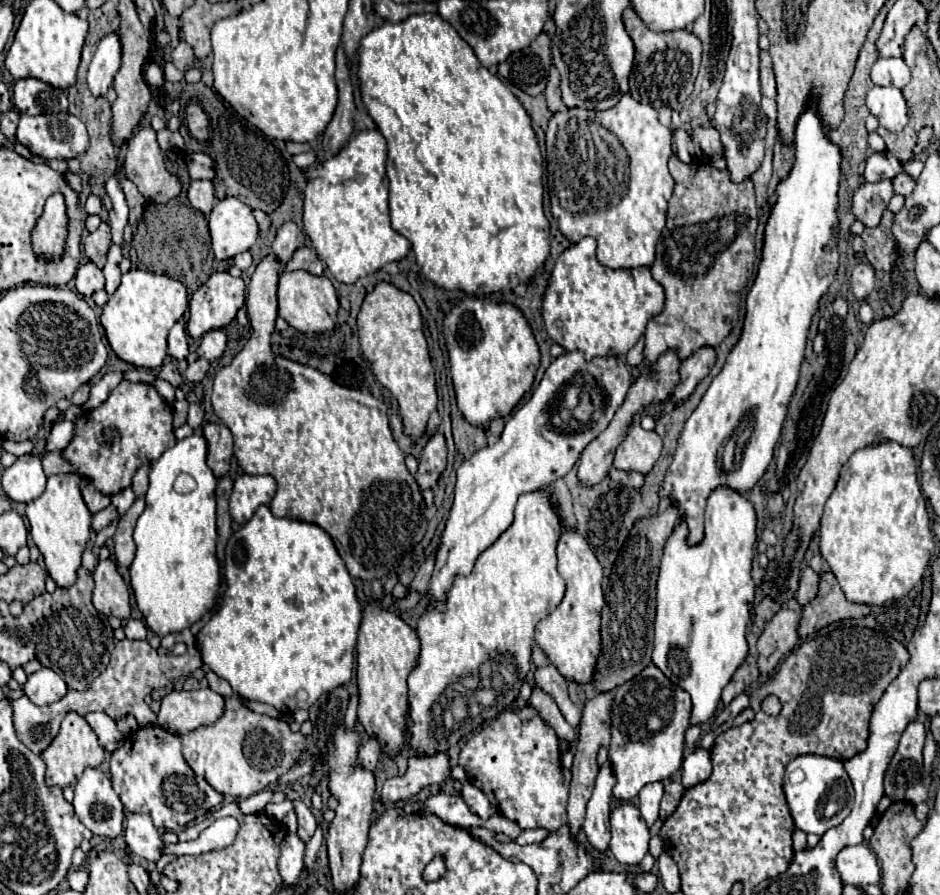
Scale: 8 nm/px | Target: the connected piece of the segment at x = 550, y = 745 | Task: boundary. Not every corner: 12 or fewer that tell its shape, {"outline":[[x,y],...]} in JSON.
{"outline":[[530,704],[466,742],[468,782],[522,830],[566,824],[558,736]]}

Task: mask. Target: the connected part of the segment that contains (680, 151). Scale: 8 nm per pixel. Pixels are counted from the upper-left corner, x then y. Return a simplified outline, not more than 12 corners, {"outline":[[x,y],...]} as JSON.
{"outline":[[674,130],[676,154],[684,164],[694,160],[694,146],[684,130]]}

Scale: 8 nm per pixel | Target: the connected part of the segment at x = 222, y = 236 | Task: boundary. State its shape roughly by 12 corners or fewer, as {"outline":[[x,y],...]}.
{"outline":[[238,198],[218,200],[208,216],[218,260],[252,248],[258,224]]}

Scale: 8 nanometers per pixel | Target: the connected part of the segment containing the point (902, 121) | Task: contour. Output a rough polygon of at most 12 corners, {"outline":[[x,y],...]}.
{"outline":[[872,86],[866,106],[890,132],[908,122],[894,86]]}

